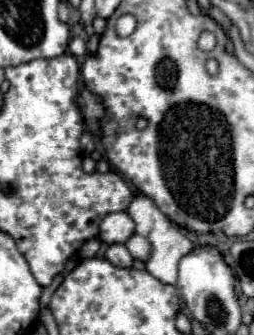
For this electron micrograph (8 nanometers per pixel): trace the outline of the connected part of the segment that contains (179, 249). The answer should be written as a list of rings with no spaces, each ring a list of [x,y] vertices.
[[[135,191],[133,201],[131,201],[129,207],[127,207],[127,213],[129,213],[129,217],[135,221],[135,233],[143,235],[143,237],[151,243],[151,247],[153,247],[149,259],[145,261],[145,269],[147,269],[155,279],[159,279],[161,283],[173,285],[173,283],[177,281],[177,265],[179,265],[181,257],[193,253],[193,251],[195,251],[195,245],[187,239],[187,235],[181,233],[179,227],[175,227],[175,225],[169,221],[169,217],[167,217],[165,213],[161,213],[161,209],[155,205],[155,201],[153,201],[151,197],[143,195],[141,191]]]

